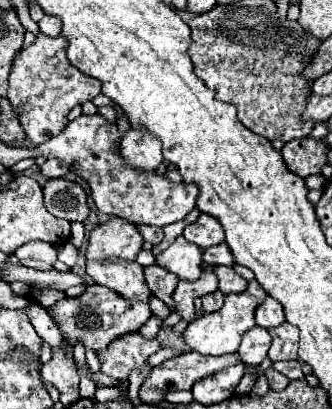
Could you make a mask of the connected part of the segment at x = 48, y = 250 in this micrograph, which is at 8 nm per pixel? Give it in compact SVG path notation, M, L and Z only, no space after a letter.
M28 242L16 250L16 258L32 258L32 260L44 260L48 264L56 262L56 246L48 242Z

